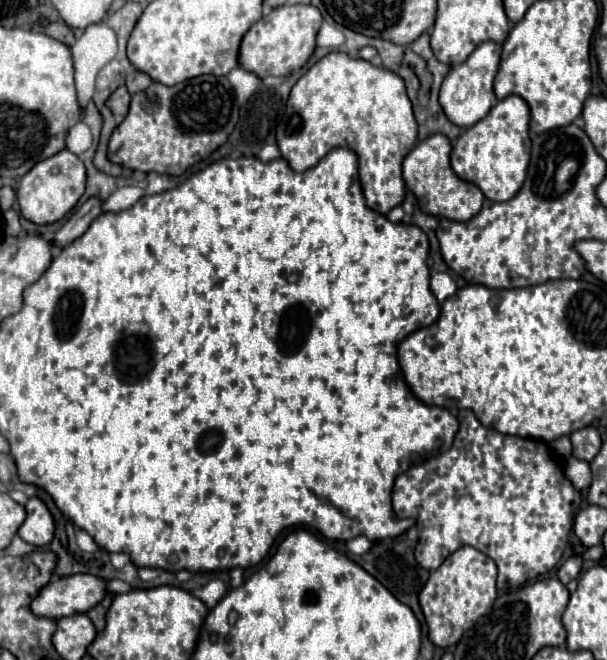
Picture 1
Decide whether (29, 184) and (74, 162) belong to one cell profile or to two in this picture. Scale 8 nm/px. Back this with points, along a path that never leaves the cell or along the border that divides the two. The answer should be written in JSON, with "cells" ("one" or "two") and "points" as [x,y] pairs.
{"cells":"one","points":[[29,180],[48,166]]}

